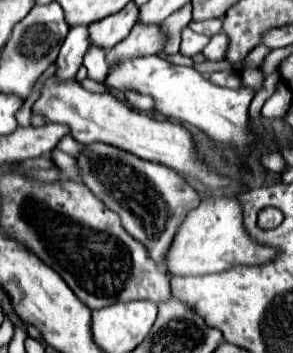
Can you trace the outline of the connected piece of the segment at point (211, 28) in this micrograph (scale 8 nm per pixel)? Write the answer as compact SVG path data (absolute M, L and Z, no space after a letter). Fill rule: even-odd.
M206 19L206 21L190 21L188 27L196 33L202 33L202 35L216 35L222 31L222 19Z

